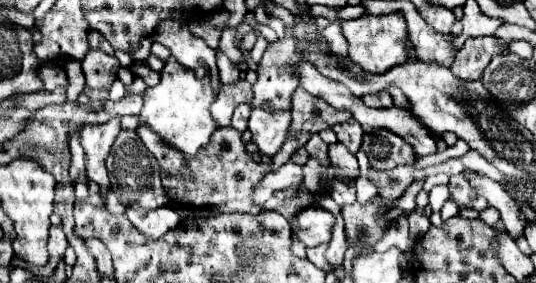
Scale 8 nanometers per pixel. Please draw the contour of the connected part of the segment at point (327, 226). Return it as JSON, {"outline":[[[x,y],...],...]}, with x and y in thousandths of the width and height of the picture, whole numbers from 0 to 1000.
{"outline":[[[578,724],[563,739],[556,760],[556,837],[560,852],[571,859],[571,873],[604,866],[619,837],[623,788],[627,788],[627,767],[616,746],[593,724]]]}

